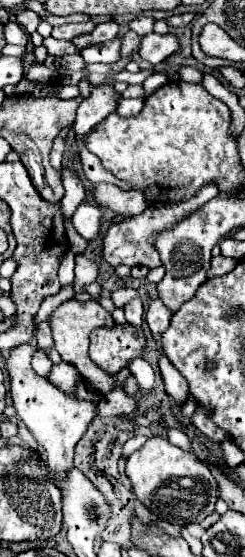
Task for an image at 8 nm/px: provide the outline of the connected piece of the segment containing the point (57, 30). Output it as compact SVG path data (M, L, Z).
M79 22L79 24L63 24L63 26L55 26L51 36L57 40L73 40L79 34L91 32L95 28L93 22Z

